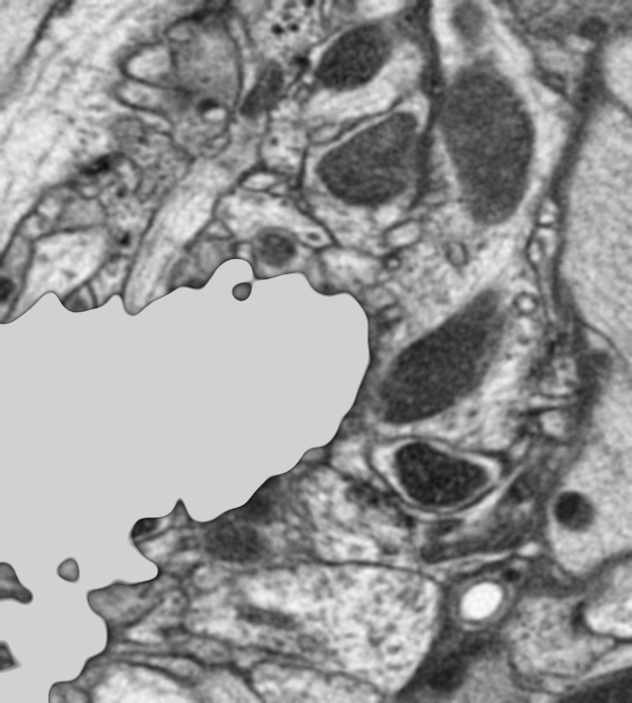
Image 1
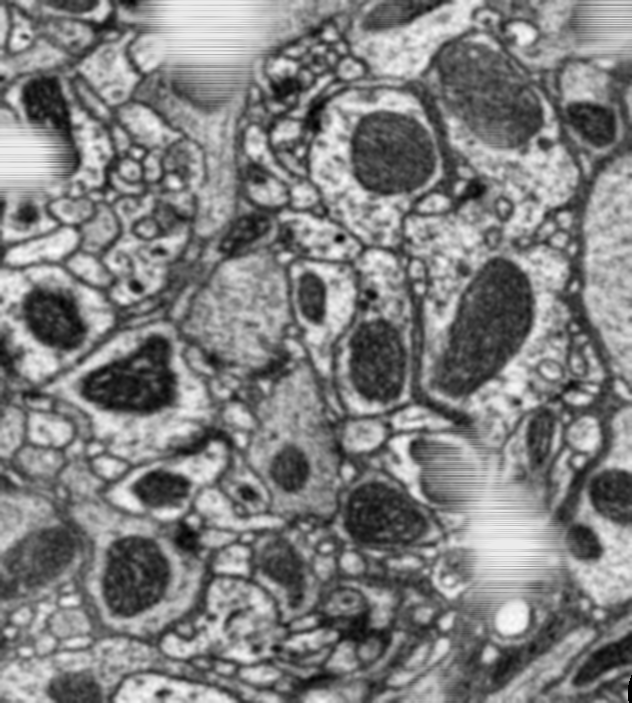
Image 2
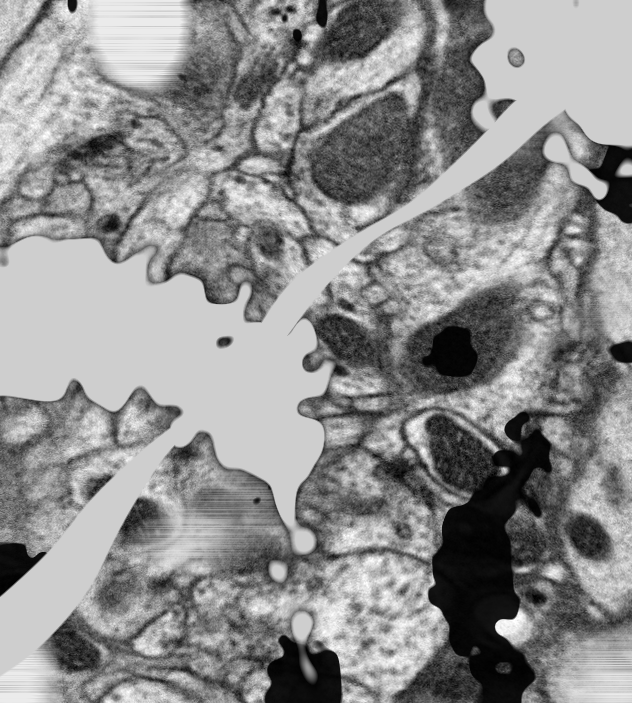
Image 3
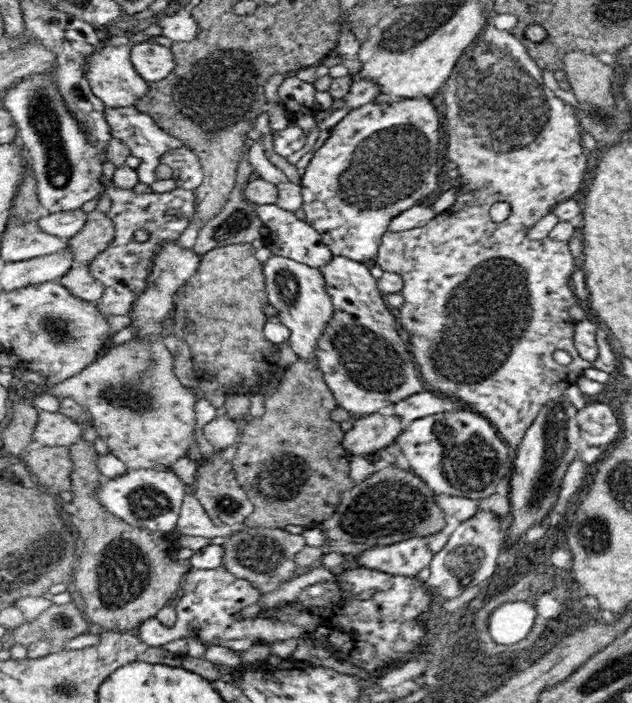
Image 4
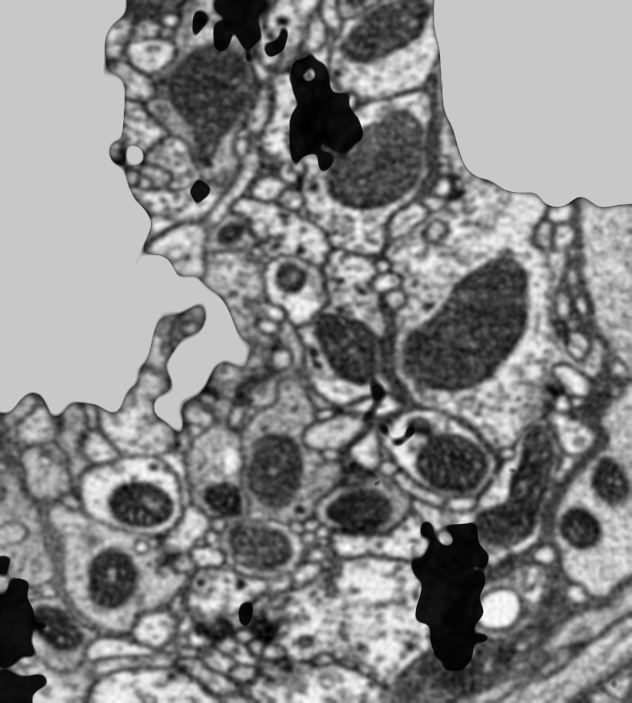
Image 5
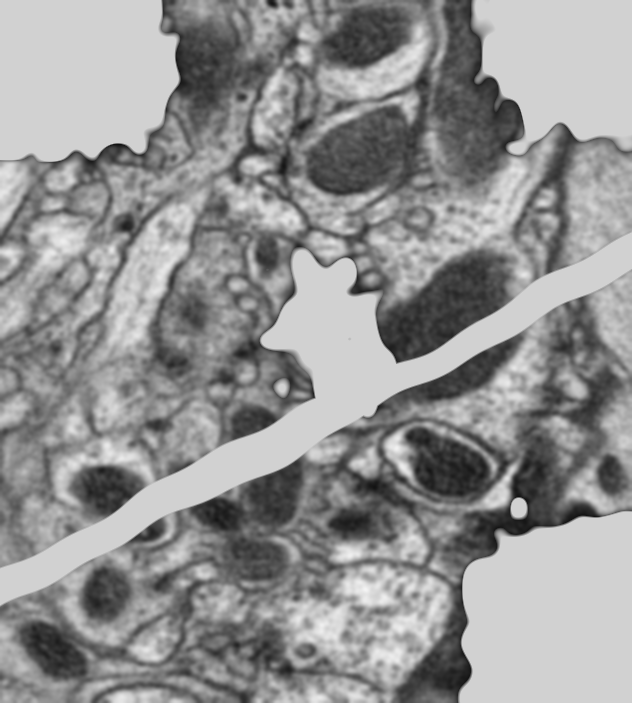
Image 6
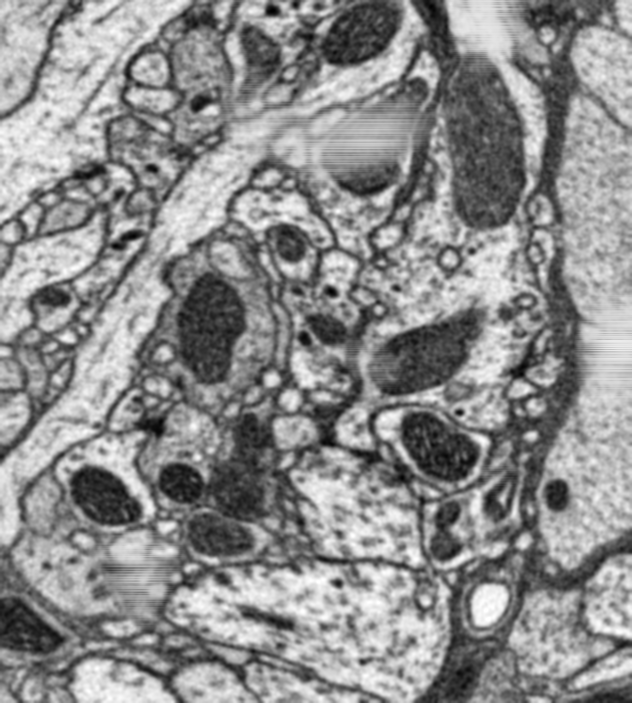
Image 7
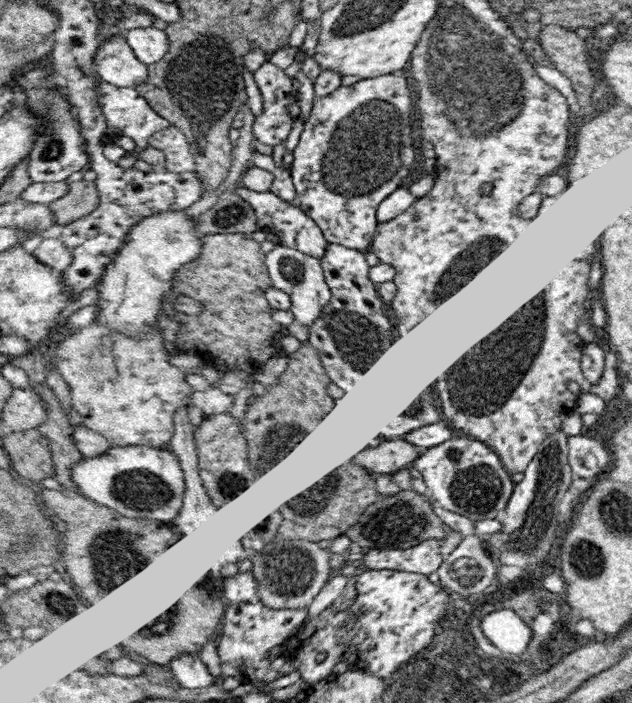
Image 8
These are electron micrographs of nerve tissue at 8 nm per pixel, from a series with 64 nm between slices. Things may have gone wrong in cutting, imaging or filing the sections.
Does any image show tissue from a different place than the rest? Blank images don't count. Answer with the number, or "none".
none

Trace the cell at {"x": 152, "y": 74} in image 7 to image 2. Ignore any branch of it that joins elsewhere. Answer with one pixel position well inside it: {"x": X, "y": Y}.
{"x": 150, "y": 50}

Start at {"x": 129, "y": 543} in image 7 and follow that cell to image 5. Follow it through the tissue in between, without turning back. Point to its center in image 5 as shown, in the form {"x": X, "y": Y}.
{"x": 195, "y": 525}

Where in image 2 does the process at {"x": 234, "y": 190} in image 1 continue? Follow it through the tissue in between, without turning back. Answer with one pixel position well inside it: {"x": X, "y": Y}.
{"x": 317, "y": 236}

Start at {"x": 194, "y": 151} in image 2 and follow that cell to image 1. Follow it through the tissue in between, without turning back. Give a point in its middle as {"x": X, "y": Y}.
{"x": 153, "y": 153}

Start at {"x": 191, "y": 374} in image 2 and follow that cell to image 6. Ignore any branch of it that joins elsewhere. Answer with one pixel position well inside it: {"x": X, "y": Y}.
{"x": 122, "y": 394}

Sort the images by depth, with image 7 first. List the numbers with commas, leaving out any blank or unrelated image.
7, 1, 3, 6, 5, 8, 4, 2

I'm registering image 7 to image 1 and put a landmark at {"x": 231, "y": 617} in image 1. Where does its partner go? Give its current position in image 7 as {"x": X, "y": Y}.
{"x": 222, "y": 613}

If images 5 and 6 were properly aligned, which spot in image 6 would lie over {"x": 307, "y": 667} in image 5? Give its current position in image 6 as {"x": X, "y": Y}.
{"x": 310, "y": 676}

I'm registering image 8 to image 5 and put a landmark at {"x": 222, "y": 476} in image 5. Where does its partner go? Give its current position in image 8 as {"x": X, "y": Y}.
{"x": 225, "y": 461}

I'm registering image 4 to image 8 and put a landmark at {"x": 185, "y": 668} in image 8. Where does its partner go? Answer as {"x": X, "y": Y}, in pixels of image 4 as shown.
{"x": 142, "y": 627}

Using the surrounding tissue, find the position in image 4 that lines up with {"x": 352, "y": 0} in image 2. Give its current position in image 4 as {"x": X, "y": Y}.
{"x": 376, "y": 18}

